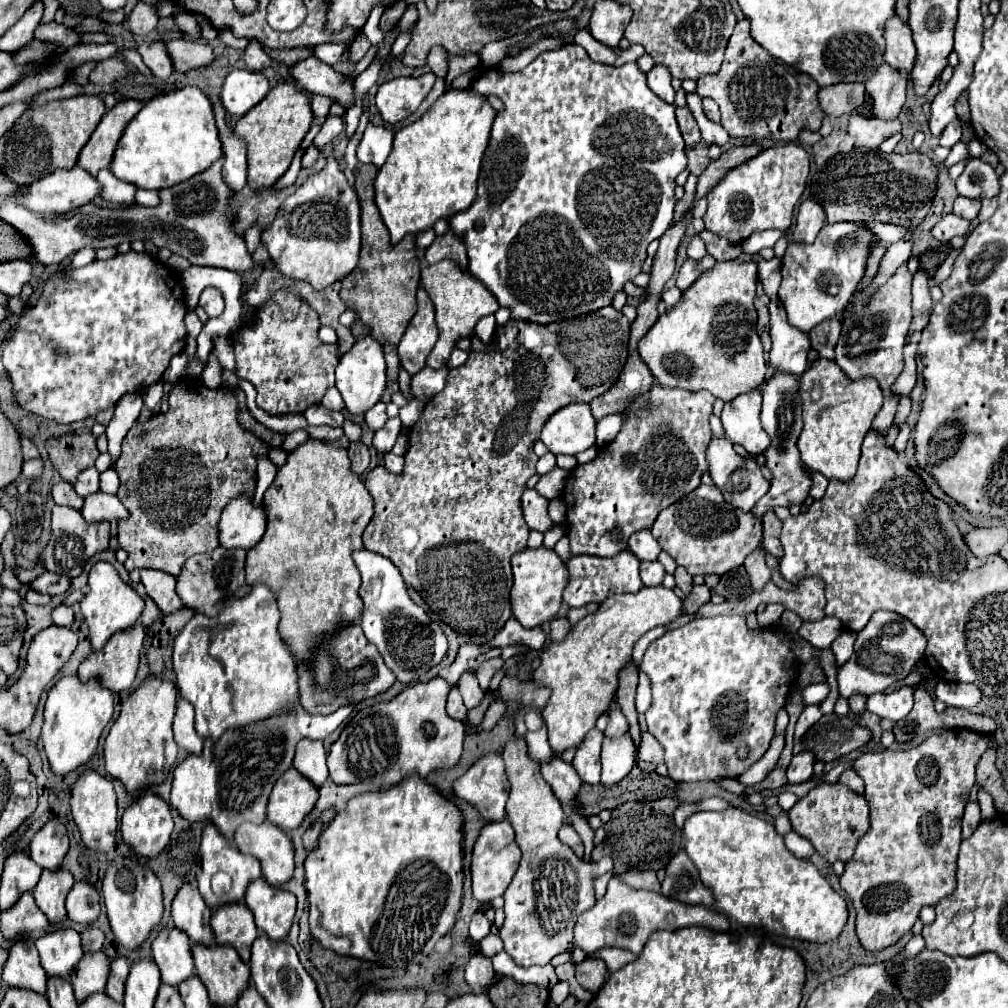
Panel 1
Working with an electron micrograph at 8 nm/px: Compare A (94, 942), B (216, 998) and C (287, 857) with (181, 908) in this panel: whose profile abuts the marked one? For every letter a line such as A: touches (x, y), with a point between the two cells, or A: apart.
A: apart
B: touches (203, 943)
C: apart

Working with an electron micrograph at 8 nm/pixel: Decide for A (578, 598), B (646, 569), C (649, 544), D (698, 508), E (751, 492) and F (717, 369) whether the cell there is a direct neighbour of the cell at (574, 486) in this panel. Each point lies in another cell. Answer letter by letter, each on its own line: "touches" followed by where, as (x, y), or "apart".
A: touches (599, 555)
B: apart
C: touches (633, 533)
D: touches (673, 503)
E: touches (705, 454)
F: touches (687, 389)

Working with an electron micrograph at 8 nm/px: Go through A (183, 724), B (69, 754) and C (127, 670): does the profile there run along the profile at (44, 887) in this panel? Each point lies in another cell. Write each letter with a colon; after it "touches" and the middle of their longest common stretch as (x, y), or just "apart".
A: apart
B: apart
C: apart

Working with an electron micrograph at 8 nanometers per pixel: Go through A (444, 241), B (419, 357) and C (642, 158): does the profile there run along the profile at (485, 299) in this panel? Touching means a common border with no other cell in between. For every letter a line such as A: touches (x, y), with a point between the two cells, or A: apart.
A: touches (451, 259)
B: touches (435, 321)
C: touches (484, 286)

